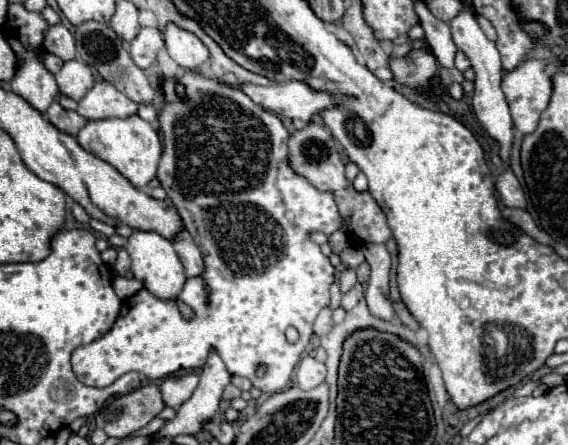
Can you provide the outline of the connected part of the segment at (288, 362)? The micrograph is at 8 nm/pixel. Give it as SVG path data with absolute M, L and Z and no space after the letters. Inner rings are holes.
M187 73L183 77L179 77L179 81L185 85L185 91L187 91L187 103L163 103L163 109L159 113L159 123L161 123L161 133L163 133L163 157L161 157L161 163L159 163L159 181L163 185L163 189L167 191L169 199L175 203L175 207L179 209L185 225L187 225L187 231L193 235L193 241L197 243L197 247L201 249L203 253L203 259L205 259L205 271L201 277L191 277L187 279L185 283L185 289L181 291L179 295L179 301L187 303L191 309L193 309L193 319L177 319L177 313L179 313L179 307L175 301L161 301L157 297L153 297L147 289L141 289L137 295L129 297L123 301L123 307L121 307L121 313L115 321L115 325L111 327L109 333L105 333L103 337L95 339L93 343L89 345L83 345L83 347L77 347L73 351L73 373L77 375L77 379L89 387L105 387L105 385L111 385L117 377L121 377L123 373L129 373L129 371L137 371L137 373L143 373L147 379L155 381L155 379L163 379L179 369L199 369L205 365L205 359L209 355L209 349L215 347L217 353L221 355L221 359L225 361L227 369L231 375L241 375L241 377L247 377L253 387L261 389L263 393L277 393L281 391L289 377L291 377L291 371L293 367L299 363L301 355L307 351L307 345L309 345L309 339L311 339L311 333L313 333L313 321L317 317L317 313L329 305L329 285L335 281L333 273L333 265L329 263L329 259L321 253L319 245L315 245L311 241L311 233L313 231L321 231L321 233L333 233L341 227L341 217L337 213L337 205L335 205L335 199L331 197L331 193L321 193L317 191L313 185L307 183L305 177L299 177L297 175L297 181L293 179L285 179L285 195L279 191L279 169L283 163L287 163L287 129L283 127L281 119L277 115L273 115L271 111L265 111L263 107L255 105L243 91L239 89L233 89L229 85L219 85L215 79L207 79L203 75L197 75L197 73ZM205 287L209 289L209 305L205 305ZM287 327L295 327L299 331L299 341L297 343L287 343L285 339L285 329ZM257 363L265 363L267 365L267 377L257 377L255 375L255 367Z

